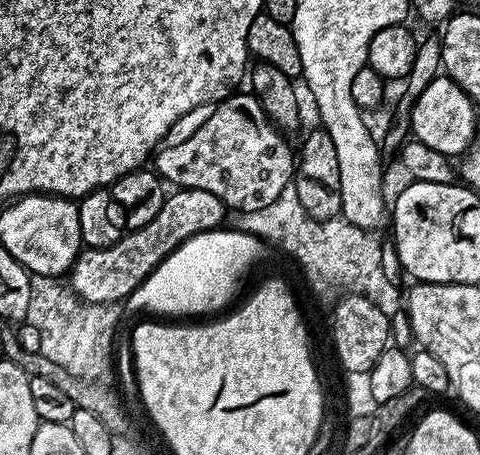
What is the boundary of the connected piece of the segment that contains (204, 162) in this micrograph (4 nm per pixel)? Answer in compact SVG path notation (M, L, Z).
M233 92L223 101L215 102L213 109L216 110L185 141L180 141L177 145L165 144L155 154L154 169L169 186L210 191L210 195L218 195L225 210L237 209L236 213L241 215L269 206L278 198L288 182L293 180L294 149L292 151L291 147L280 138L283 137L281 130L269 122L258 99L253 97L251 92L240 92Z

